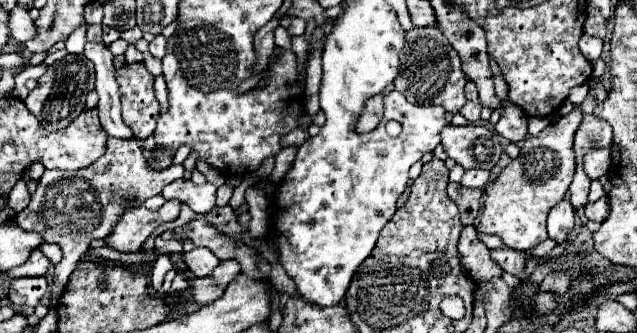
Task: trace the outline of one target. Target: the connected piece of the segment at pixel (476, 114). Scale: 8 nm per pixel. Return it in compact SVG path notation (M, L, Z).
M468 81L466 83L466 105L460 109L460 113L470 123L476 123L476 121L480 121L480 111L482 111L482 105L480 105L480 97L478 97L476 83L474 81Z

